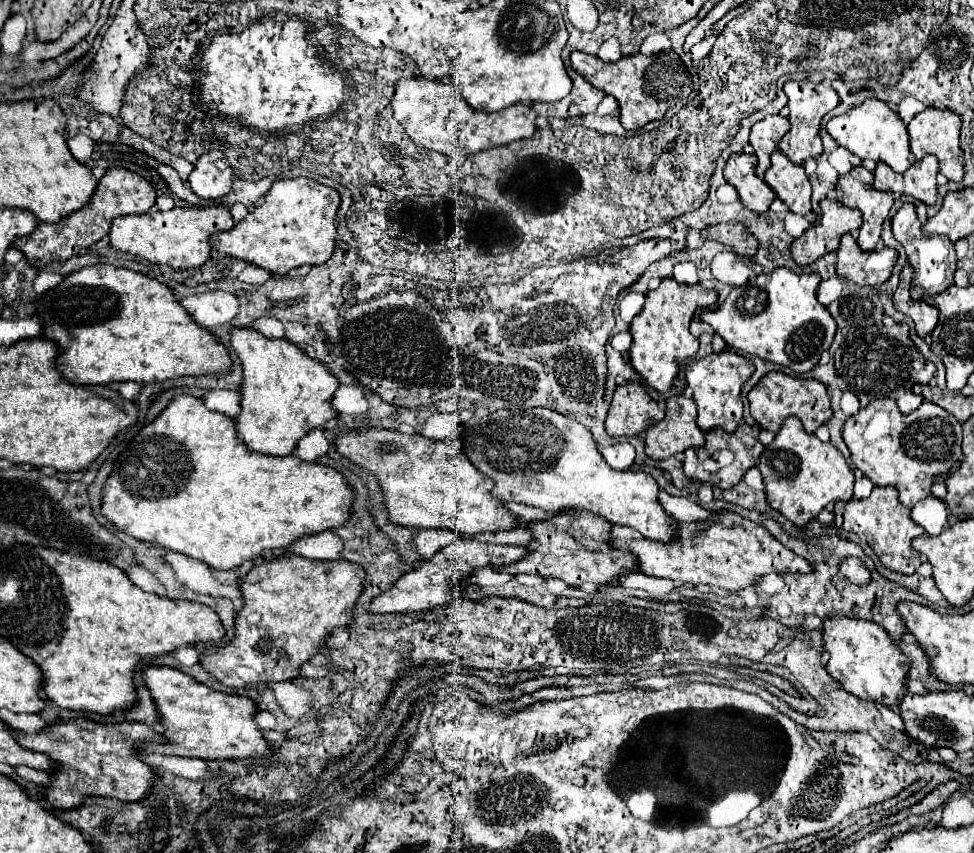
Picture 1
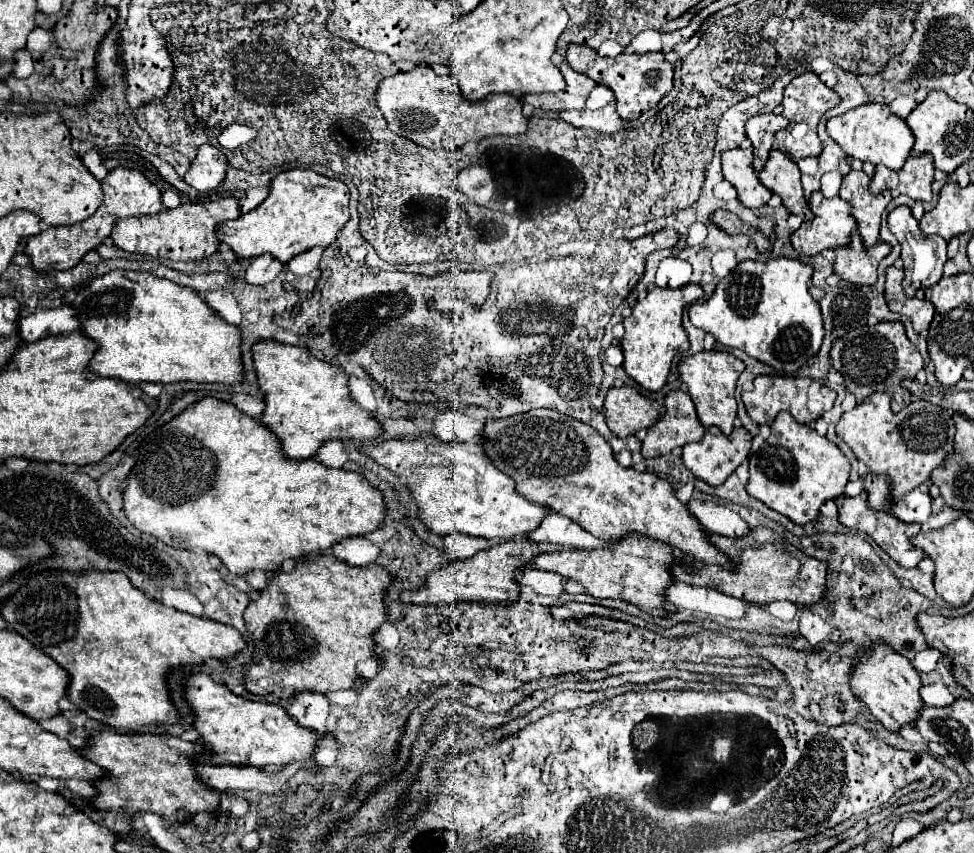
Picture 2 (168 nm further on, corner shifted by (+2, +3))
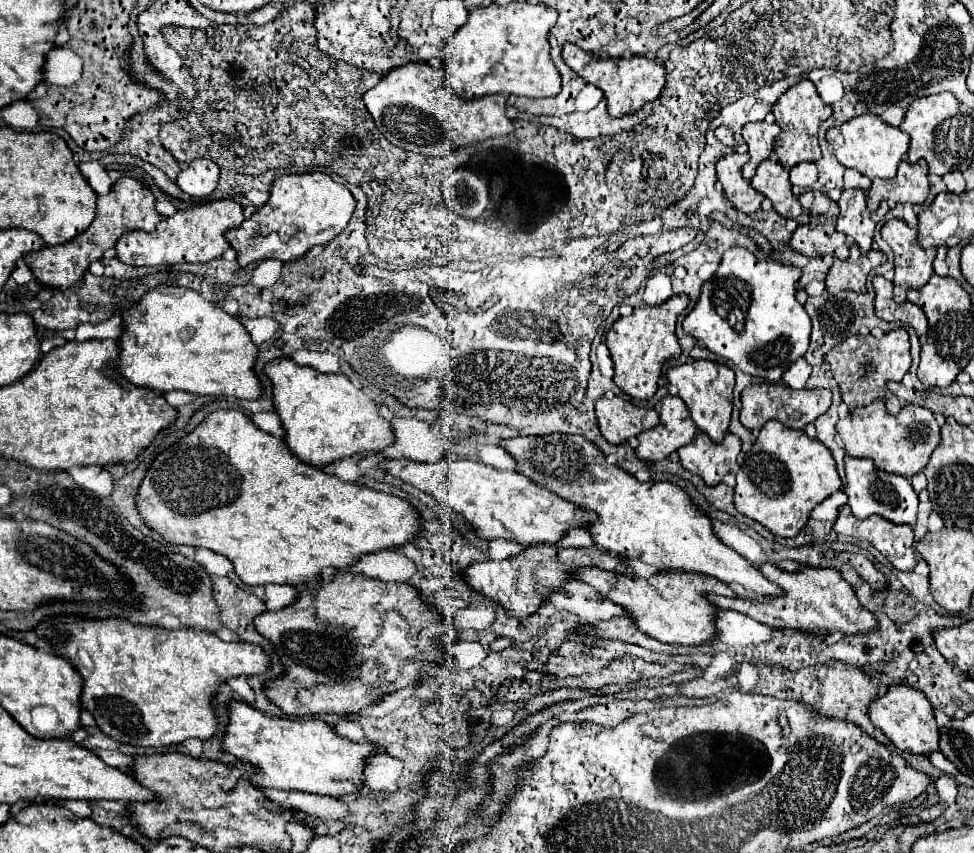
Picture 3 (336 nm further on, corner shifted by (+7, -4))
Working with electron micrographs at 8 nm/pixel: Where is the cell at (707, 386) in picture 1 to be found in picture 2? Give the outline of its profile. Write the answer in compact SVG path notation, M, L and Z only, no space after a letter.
M709 350L687 356L679 362L679 376L687 384L687 392L695 402L697 416L703 426L717 426L723 434L731 434L733 420L737 416L737 402L735 402L735 382L739 374L745 370L745 364L729 352Z

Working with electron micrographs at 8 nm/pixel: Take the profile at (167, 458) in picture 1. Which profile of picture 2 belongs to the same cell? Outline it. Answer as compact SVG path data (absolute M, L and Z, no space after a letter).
M203 398L199 402L195 402L193 406L189 406L185 412L181 412L175 420L171 420L171 424L167 424L157 436L153 436L151 440L147 440L143 444L143 448L137 454L137 462L127 478L127 488L123 492L125 498L125 514L131 520L131 524L135 528L139 528L141 532L153 534L155 538L163 540L165 544L173 546L173 548L185 548L185 550L195 550L195 548L203 548L209 554L215 554L223 560L223 564L227 566L227 570L231 574L237 576L245 576L251 570L265 570L265 572L277 572L281 570L281 564L285 560L297 560L301 556L307 556L311 552L319 554L325 550L331 550L331 546L335 546L337 542L341 542L343 538L351 538L351 536L363 536L367 532L373 532L377 528L383 526L383 518L387 514L387 506L383 500L383 494L373 488L361 474L357 472L349 472L349 470L337 470L337 468L327 468L321 462L309 458L309 460L291 460L285 456L277 436L263 426L259 420L241 414L233 404L219 400L219 398Z

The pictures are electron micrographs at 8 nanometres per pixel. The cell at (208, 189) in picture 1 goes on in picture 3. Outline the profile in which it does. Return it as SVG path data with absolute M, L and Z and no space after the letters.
M196 159L178 175L176 183L184 193L192 197L204 197L216 189L218 175L220 169L212 159Z

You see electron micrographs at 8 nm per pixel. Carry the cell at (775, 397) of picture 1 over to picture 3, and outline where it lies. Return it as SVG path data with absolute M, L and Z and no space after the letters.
M750 385L742 391L742 409L740 409L740 423L754 431L754 429L762 429L762 425L770 419L782 421L786 427L790 429L804 429L808 423L816 421L820 415L824 415L824 411L832 405L832 393L828 389L802 389L802 391L794 391L794 389L784 389L780 387L782 393L772 393L770 389L778 389L776 385Z

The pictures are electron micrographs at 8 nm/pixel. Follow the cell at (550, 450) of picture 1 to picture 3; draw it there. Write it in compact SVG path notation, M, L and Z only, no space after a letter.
M550 433L550 435L528 435L528 437L512 437L502 439L500 447L504 447L516 461L516 471L520 475L526 475L528 479L536 481L536 485L552 491L554 495L578 505L580 509L594 511L598 519L588 525L586 529L594 537L594 543L610 555L624 555L624 557L636 557L648 565L654 565L658 569L684 569L692 573L704 573L710 577L720 579L722 583L738 583L744 589L750 589L758 595L776 595L780 589L770 583L750 561L740 557L734 549L728 549L718 537L712 533L710 519L690 501L690 497L678 489L672 483L666 481L648 481L640 483L636 477L620 469L618 465L612 467L606 463L604 453L588 441L584 435L566 435L566 433Z

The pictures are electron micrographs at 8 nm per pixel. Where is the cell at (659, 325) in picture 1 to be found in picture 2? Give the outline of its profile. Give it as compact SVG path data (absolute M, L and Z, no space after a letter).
M687 284L683 288L671 290L671 288L653 288L649 290L647 298L639 300L633 308L633 314L623 320L625 336L621 338L623 348L623 368L627 376L631 376L637 384L641 384L645 390L661 390L667 382L667 374L671 368L671 362L675 354L689 350L687 332L681 326L683 308L703 298L703 290L697 284Z

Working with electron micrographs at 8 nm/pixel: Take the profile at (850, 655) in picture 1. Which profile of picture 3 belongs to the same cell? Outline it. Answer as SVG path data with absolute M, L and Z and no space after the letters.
M890 685L884 695L878 695L868 705L868 717L900 751L908 751L914 755L928 755L930 751L938 751L938 725L934 721L932 705L926 695L908 685Z

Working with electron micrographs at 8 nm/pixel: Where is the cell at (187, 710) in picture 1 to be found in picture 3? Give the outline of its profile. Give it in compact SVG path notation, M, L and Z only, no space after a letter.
M244 701L228 703L228 727L222 737L222 751L250 763L256 773L250 777L256 787L298 789L316 795L354 795L362 789L364 759L378 749L370 743L354 743L334 733L322 719L280 719L268 717Z

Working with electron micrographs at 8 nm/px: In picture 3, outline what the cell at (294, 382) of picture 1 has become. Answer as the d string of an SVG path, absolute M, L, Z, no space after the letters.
M290 357L266 363L264 373L272 381L274 409L284 427L284 441L302 463L324 467L358 453L380 453L394 443L390 421L378 415L376 403L354 387L346 375L320 373L294 363Z

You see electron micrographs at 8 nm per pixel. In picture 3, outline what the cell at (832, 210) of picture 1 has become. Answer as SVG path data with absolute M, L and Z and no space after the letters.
M806 191L798 197L798 201L804 209L810 211L810 223L800 225L794 231L790 247L806 257L822 257L830 253L832 257L846 259L846 235L836 231L838 203L820 191Z

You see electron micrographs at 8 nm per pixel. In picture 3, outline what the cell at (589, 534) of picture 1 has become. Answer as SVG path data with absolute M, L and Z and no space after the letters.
M580 567L572 569L572 579L584 581L586 585L594 587L602 597L622 605L630 621L646 635L674 645L700 645L708 643L716 633L714 627L714 613L716 607L704 597L706 593L736 597L732 589L708 575L690 573L690 571L658 571L656 575L642 579L642 577L626 577L614 571L604 571L598 567Z

